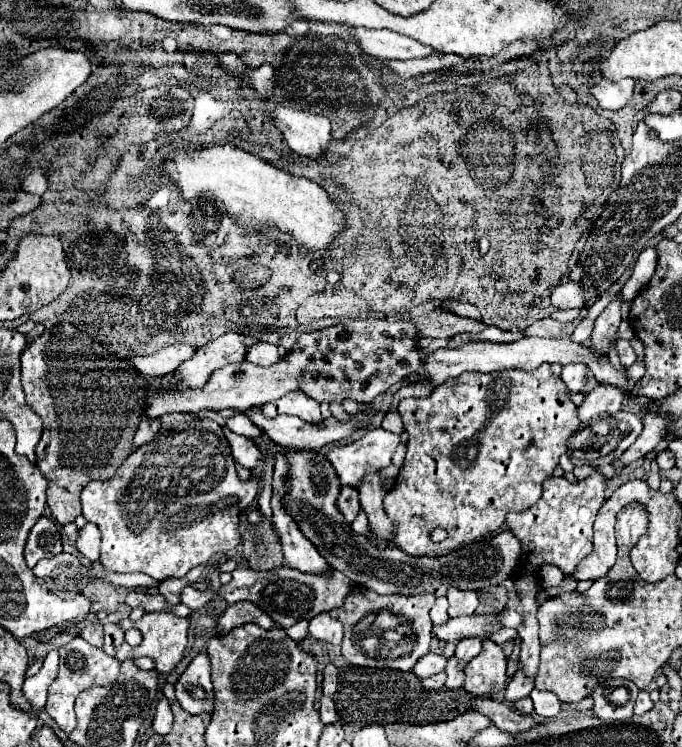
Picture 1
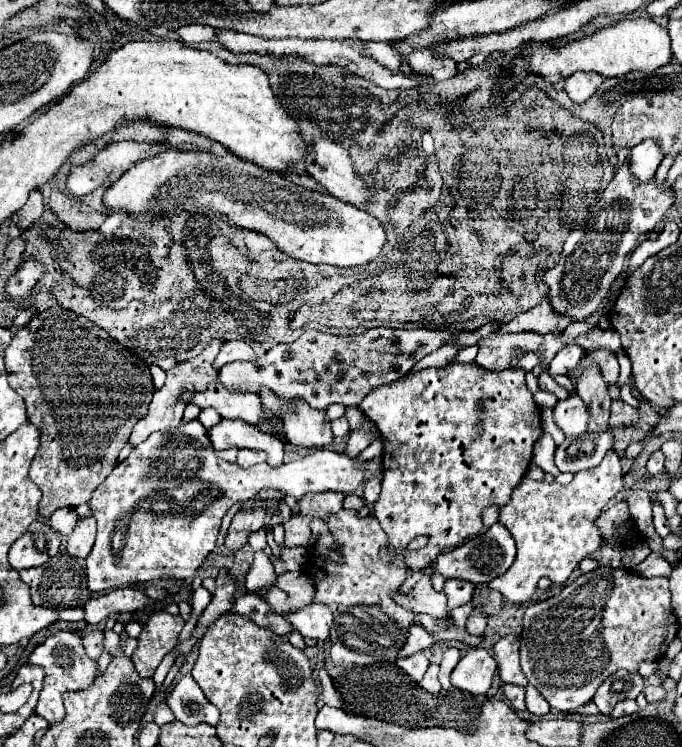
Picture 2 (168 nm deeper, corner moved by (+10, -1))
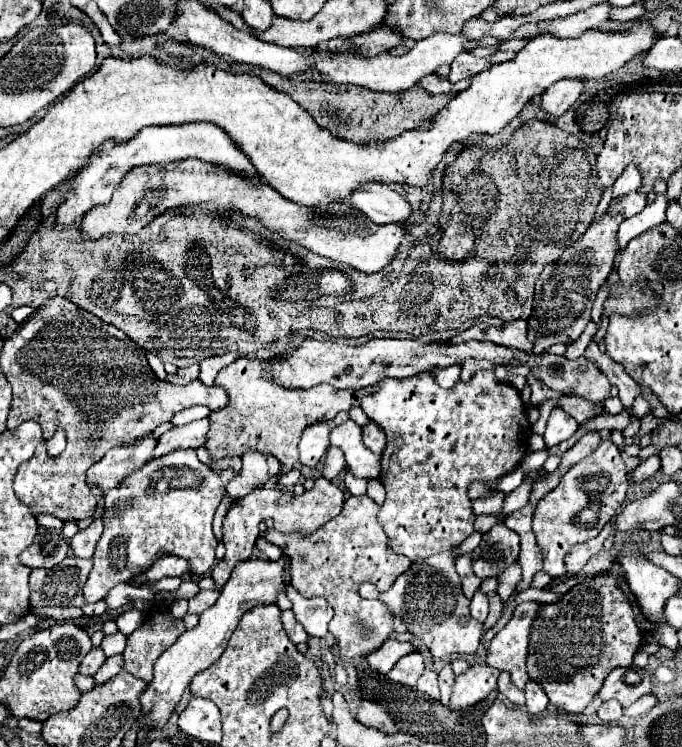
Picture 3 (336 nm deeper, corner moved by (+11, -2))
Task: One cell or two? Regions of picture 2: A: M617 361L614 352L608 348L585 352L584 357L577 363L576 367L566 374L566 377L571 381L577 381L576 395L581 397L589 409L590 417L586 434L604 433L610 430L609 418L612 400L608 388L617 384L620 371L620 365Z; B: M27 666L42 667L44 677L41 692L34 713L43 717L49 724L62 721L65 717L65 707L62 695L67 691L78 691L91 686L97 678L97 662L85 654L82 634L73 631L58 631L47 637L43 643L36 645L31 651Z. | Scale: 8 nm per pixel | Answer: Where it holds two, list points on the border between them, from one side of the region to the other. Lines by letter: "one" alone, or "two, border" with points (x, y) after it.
A: two, border (577, 382), (579, 376), (589, 366), (593, 365), (602, 375), (602, 379), (608, 387)
B: one

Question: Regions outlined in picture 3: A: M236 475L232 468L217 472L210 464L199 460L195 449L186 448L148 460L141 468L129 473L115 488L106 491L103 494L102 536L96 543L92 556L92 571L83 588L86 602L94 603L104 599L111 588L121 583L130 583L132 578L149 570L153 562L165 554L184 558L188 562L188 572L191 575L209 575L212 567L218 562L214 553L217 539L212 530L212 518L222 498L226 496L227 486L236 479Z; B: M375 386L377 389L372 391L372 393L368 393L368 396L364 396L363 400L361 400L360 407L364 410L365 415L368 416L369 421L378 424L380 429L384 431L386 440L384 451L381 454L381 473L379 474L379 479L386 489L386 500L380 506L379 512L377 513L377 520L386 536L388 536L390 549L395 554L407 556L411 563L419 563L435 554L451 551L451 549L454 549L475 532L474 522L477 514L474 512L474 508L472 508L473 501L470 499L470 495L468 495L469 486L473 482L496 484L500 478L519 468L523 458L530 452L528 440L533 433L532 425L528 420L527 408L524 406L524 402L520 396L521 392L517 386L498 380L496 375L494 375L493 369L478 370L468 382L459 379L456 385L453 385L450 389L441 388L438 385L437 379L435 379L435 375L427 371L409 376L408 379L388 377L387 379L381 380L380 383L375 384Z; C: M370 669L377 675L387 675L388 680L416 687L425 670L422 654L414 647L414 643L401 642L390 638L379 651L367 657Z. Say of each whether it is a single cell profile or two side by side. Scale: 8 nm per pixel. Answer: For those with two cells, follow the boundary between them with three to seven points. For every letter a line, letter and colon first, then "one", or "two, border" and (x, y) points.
A: one
B: one
C: two, border (416, 651), (404, 655), (387, 672), (387, 675)

